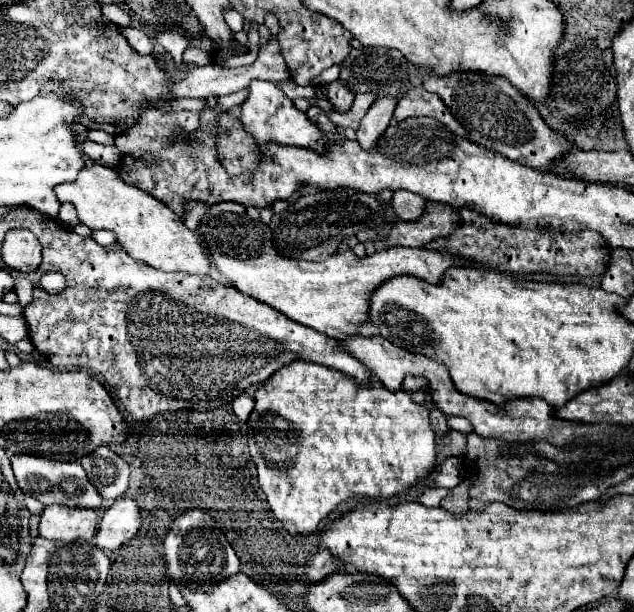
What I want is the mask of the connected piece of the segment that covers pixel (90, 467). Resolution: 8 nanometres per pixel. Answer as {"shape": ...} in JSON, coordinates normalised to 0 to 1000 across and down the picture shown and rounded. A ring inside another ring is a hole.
{"shape":[[[161,730],[151,740],[136,743],[129,750],[129,763],[164,815],[180,819],[199,806],[205,766],[174,730]]]}

